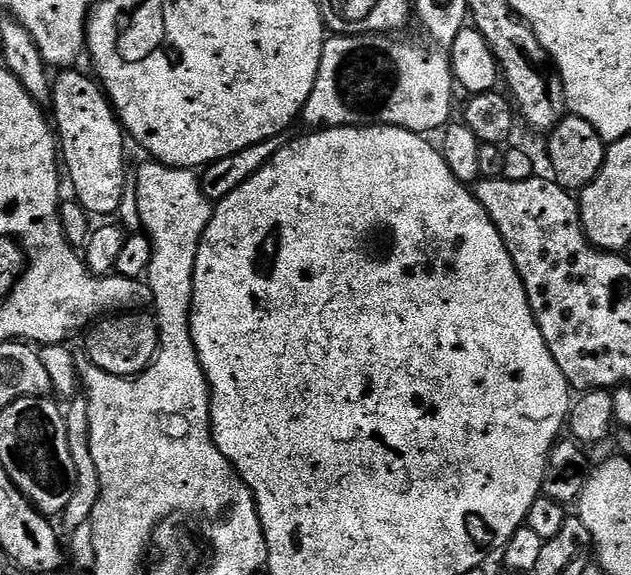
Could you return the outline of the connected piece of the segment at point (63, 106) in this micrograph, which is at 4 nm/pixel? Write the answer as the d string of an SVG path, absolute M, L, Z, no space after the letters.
M80 69L61 70L52 80L50 115L54 120L62 167L76 194L73 195L75 202L81 203L92 217L114 214L124 203L126 132L103 87L95 78L87 79Z

